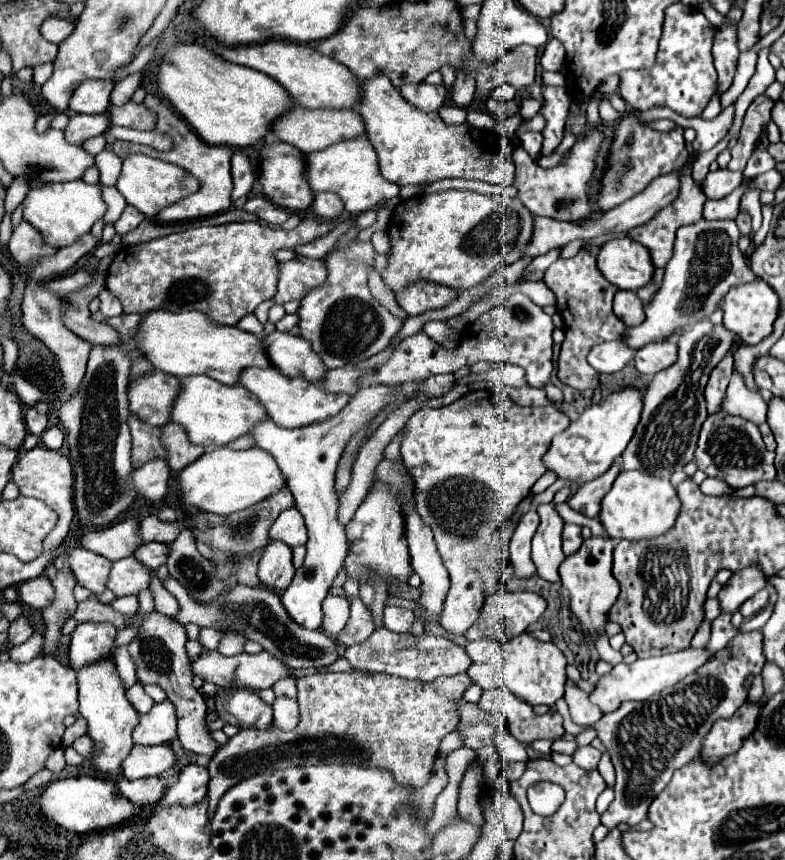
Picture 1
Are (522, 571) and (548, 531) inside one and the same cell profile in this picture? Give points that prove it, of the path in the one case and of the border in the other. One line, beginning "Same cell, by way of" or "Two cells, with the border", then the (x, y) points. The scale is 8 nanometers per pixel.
Two cells, with the border (536, 509), (537, 514), (540, 518), (540, 524), (537, 533), (533, 536), (531, 548), (531, 556), (533, 559), (534, 567), (536, 568), (536, 575)

